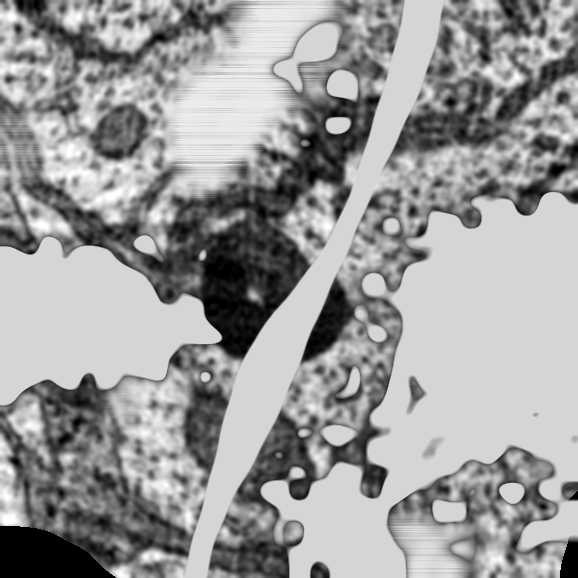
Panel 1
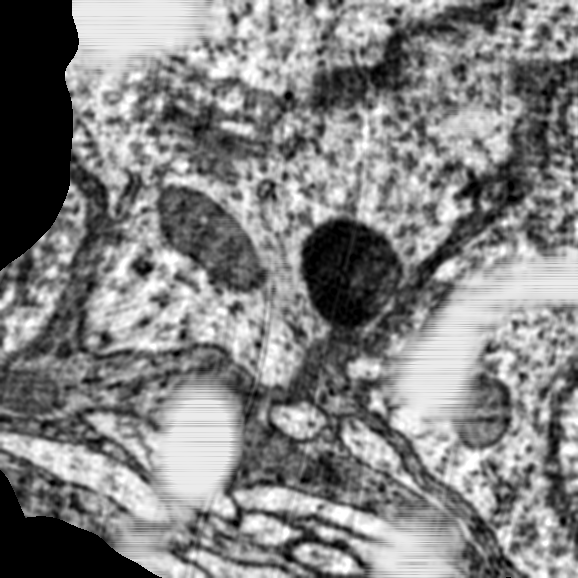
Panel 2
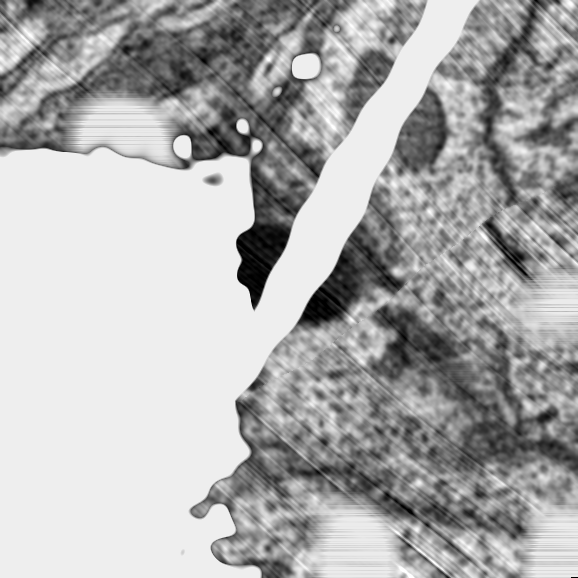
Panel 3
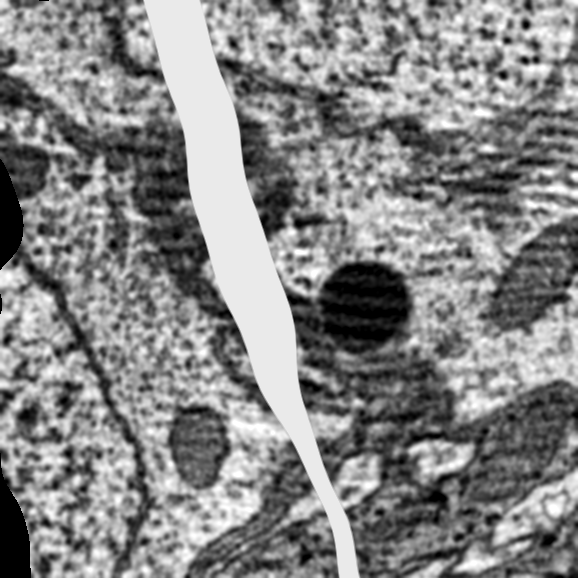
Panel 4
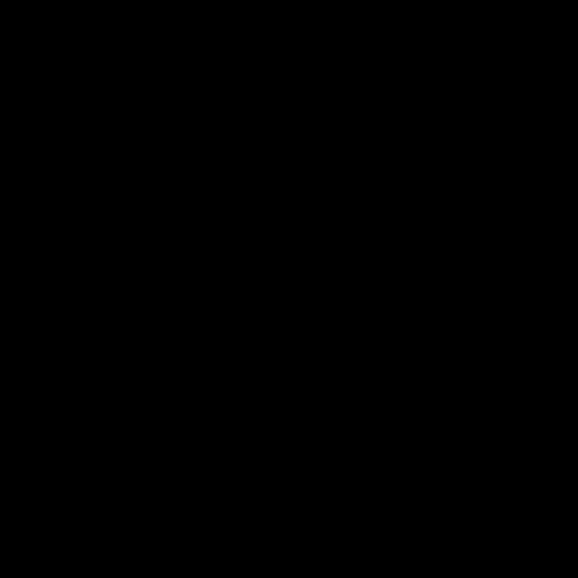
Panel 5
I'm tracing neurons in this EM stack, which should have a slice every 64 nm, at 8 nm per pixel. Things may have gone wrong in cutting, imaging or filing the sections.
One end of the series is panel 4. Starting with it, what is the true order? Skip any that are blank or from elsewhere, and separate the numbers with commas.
4, 3, 2, 1

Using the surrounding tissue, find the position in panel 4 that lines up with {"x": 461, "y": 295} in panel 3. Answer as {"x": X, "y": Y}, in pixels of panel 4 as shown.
{"x": 129, "y": 310}

